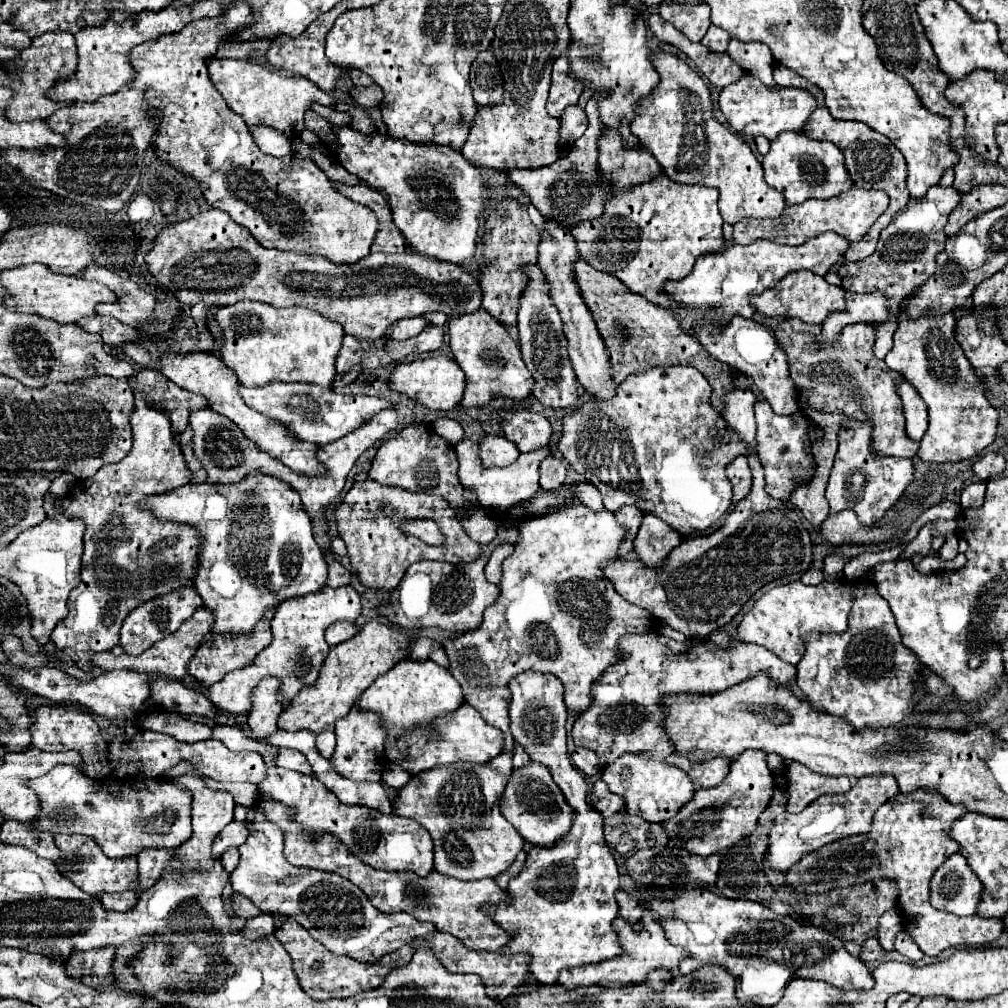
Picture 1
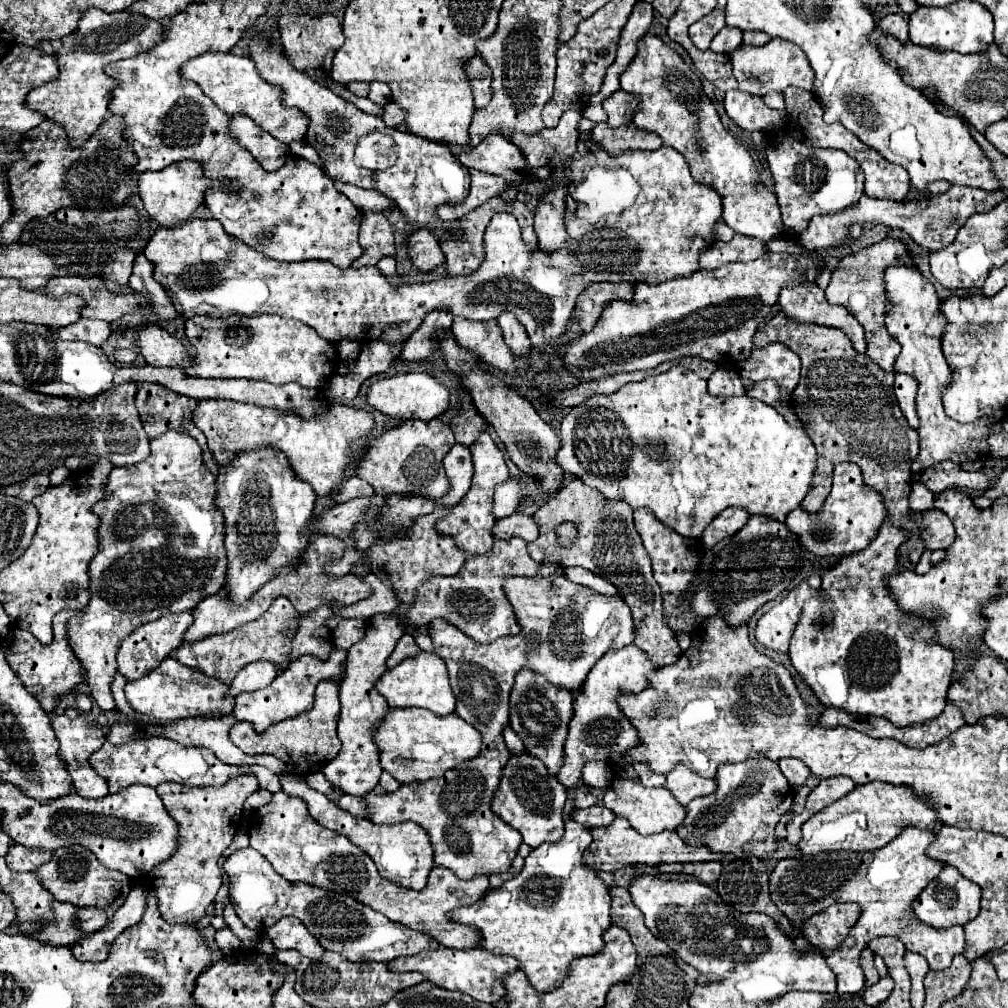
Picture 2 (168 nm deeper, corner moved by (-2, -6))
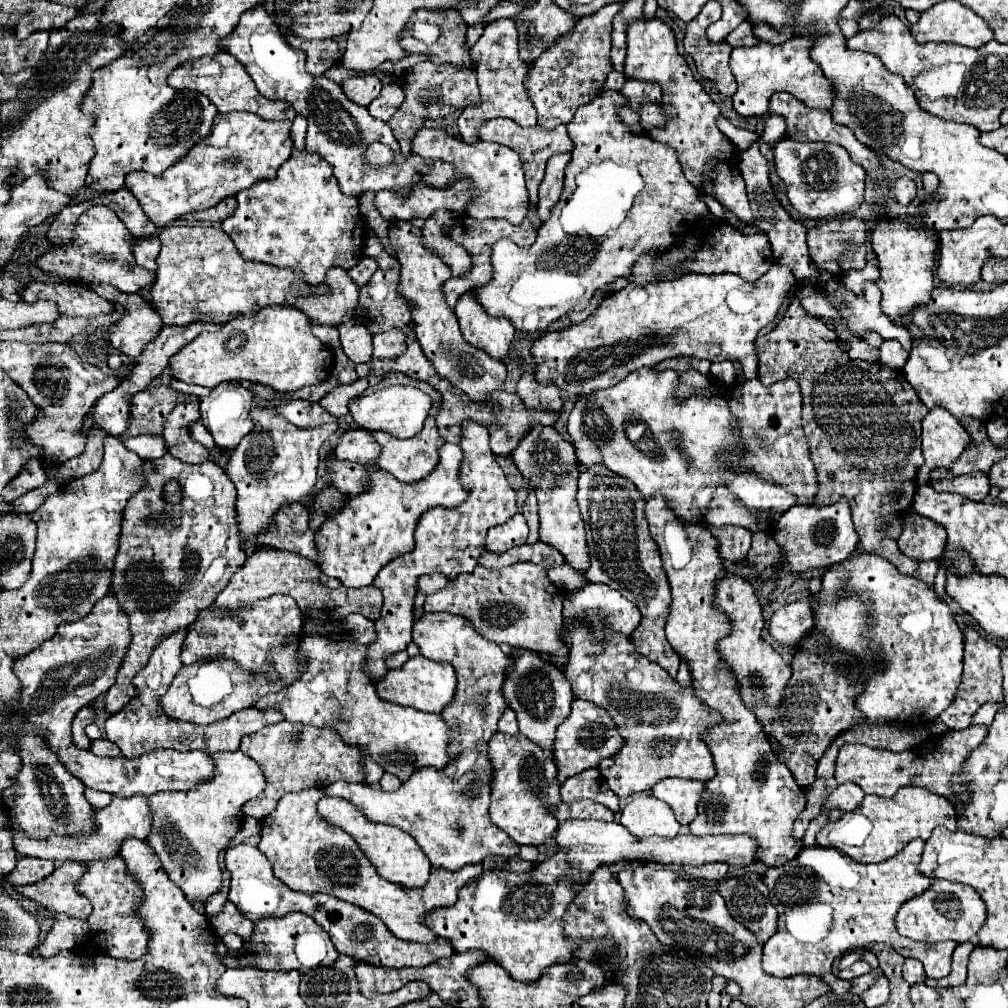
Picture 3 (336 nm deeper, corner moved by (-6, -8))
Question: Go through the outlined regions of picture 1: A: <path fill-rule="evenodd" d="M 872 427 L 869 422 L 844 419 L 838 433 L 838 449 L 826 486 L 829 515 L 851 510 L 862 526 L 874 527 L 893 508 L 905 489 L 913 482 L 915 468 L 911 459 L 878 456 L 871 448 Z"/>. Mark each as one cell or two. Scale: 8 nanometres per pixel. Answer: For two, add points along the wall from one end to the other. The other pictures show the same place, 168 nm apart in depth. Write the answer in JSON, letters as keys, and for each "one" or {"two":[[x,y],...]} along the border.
{"A":"one"}

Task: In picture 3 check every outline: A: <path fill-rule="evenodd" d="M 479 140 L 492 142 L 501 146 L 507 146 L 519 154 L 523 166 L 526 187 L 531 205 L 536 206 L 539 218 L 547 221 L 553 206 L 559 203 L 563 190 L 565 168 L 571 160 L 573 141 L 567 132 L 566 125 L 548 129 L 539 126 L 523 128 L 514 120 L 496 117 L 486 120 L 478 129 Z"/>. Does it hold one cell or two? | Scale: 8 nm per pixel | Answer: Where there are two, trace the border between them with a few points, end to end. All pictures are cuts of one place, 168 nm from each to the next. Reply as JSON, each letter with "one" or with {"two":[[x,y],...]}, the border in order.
{"A":{"two":[[569,151],[554,153],[546,161],[544,174],[537,188],[537,206]]}}

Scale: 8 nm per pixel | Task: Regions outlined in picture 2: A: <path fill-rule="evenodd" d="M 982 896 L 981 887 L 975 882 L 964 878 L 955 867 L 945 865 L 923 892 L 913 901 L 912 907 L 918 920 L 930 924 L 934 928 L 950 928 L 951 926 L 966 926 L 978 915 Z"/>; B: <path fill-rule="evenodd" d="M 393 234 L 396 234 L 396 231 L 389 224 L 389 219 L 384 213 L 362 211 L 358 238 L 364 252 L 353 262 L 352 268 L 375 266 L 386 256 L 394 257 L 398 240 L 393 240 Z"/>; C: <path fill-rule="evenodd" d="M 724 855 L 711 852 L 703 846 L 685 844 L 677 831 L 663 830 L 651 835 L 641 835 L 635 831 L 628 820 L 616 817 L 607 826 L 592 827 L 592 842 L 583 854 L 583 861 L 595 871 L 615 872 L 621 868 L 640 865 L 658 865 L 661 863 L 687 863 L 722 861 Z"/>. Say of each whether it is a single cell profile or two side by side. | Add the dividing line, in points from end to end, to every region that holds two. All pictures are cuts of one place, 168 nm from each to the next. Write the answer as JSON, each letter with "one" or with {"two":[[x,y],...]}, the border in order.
{"A":"one","B":"one","C":"one"}

